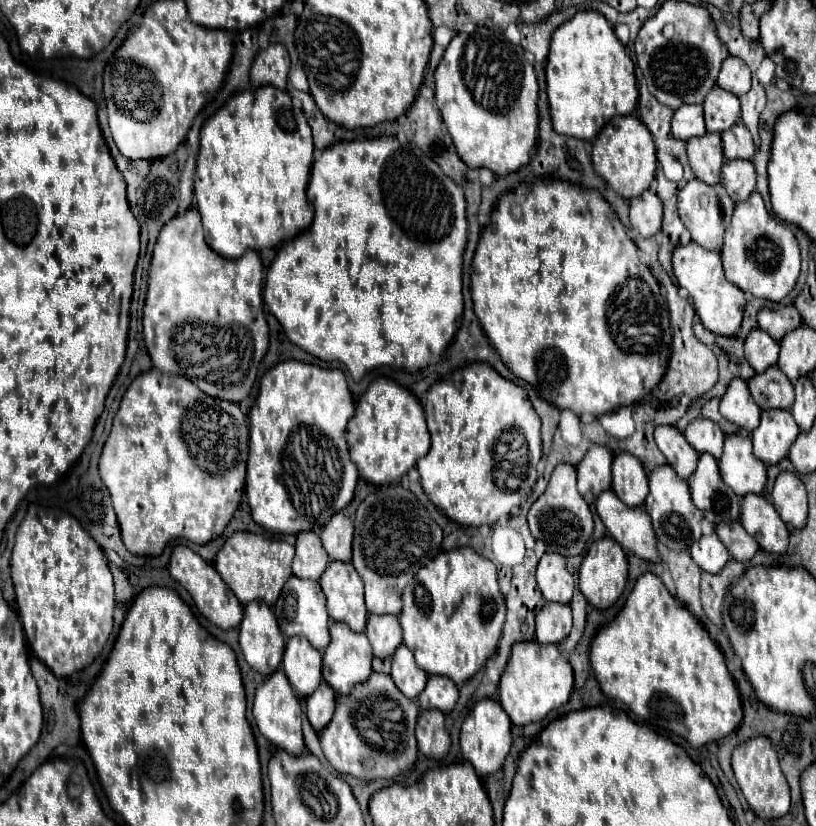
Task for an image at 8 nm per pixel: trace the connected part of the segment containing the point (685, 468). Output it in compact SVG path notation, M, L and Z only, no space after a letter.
M659 425L655 429L655 443L659 451L667 457L667 463L675 469L677 477L687 479L695 471L699 453L687 443L687 439L677 427Z

